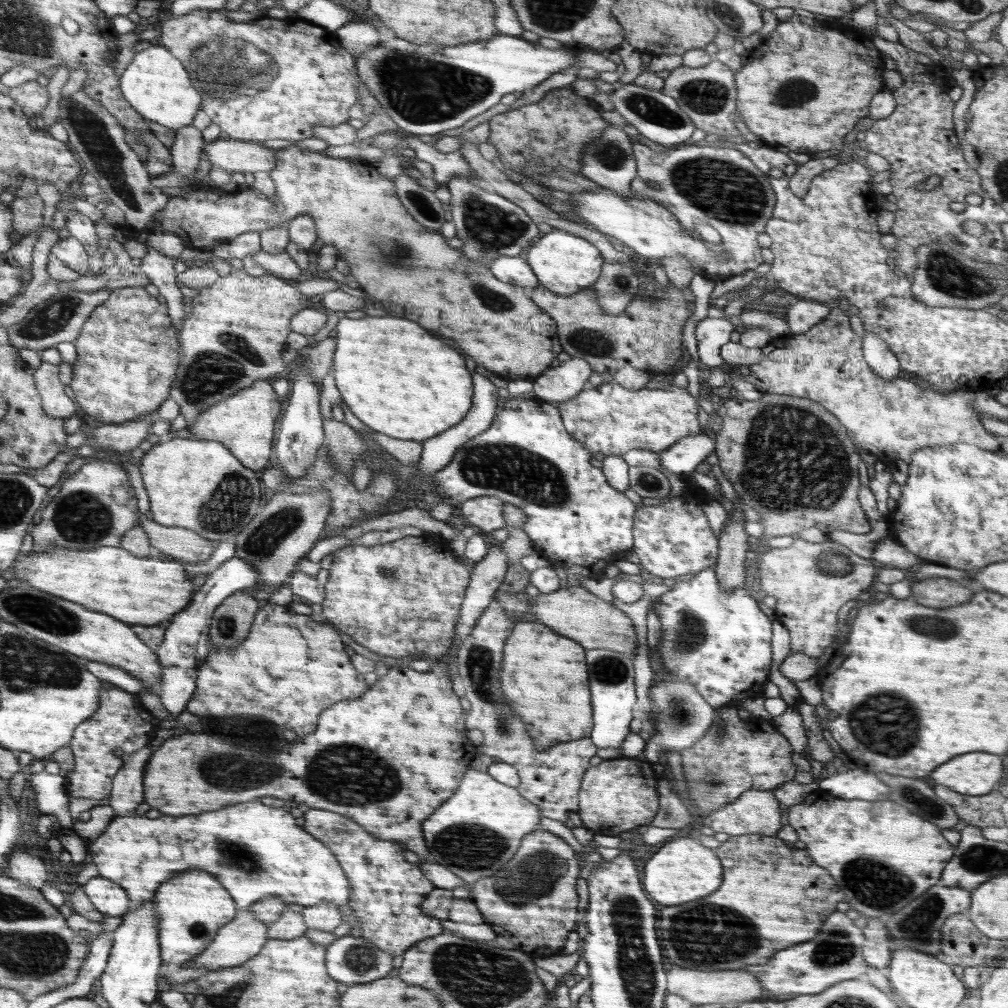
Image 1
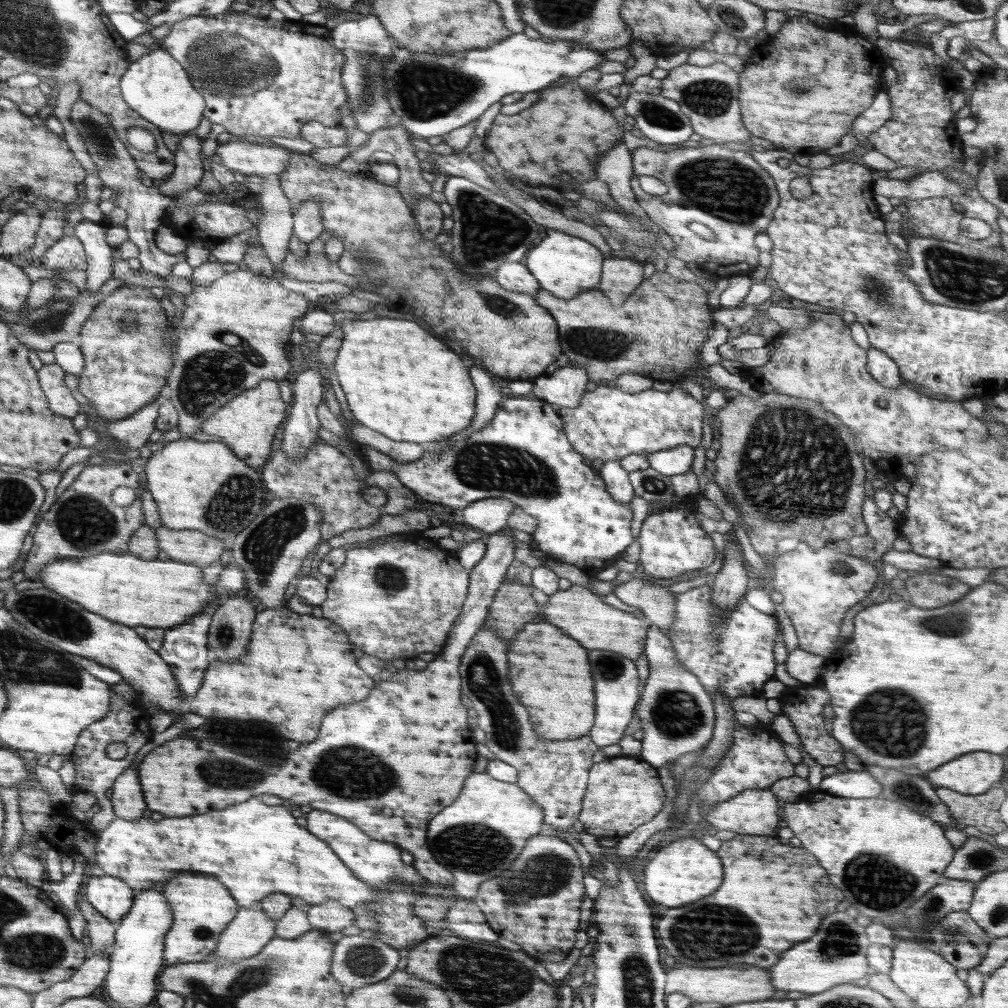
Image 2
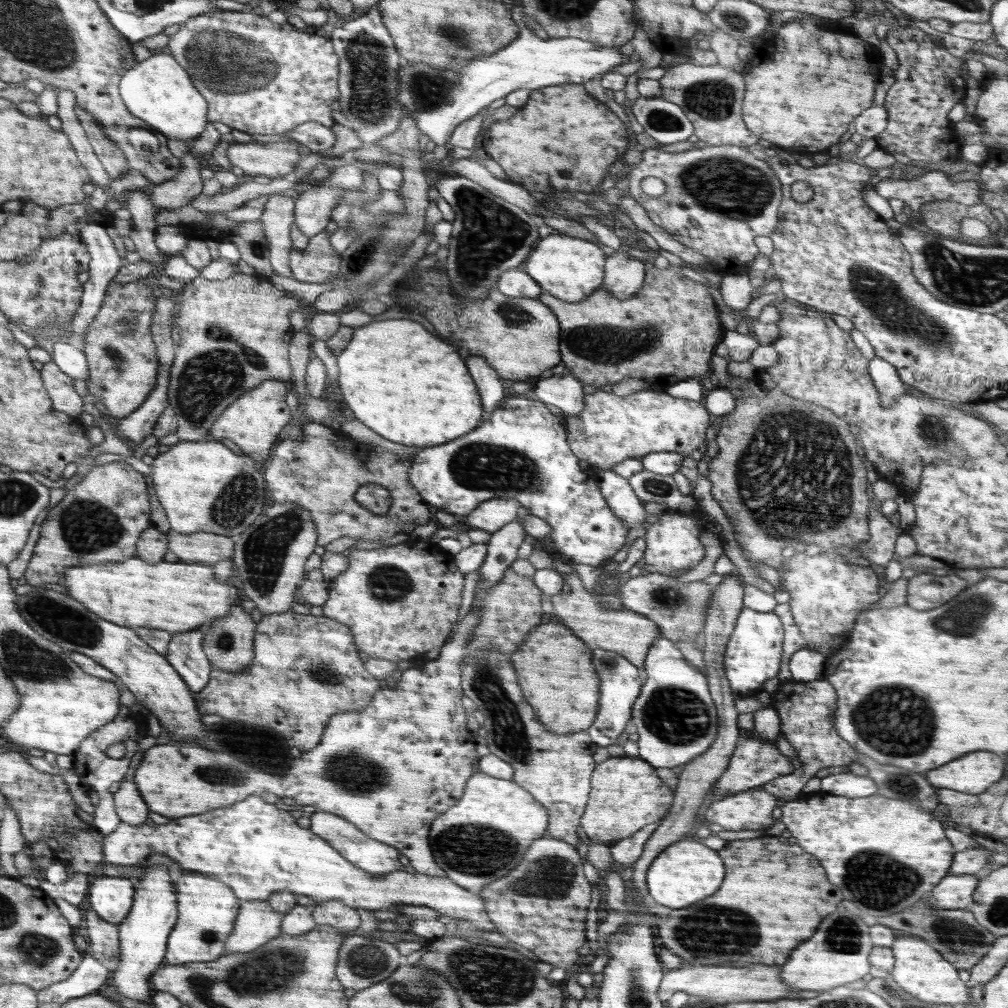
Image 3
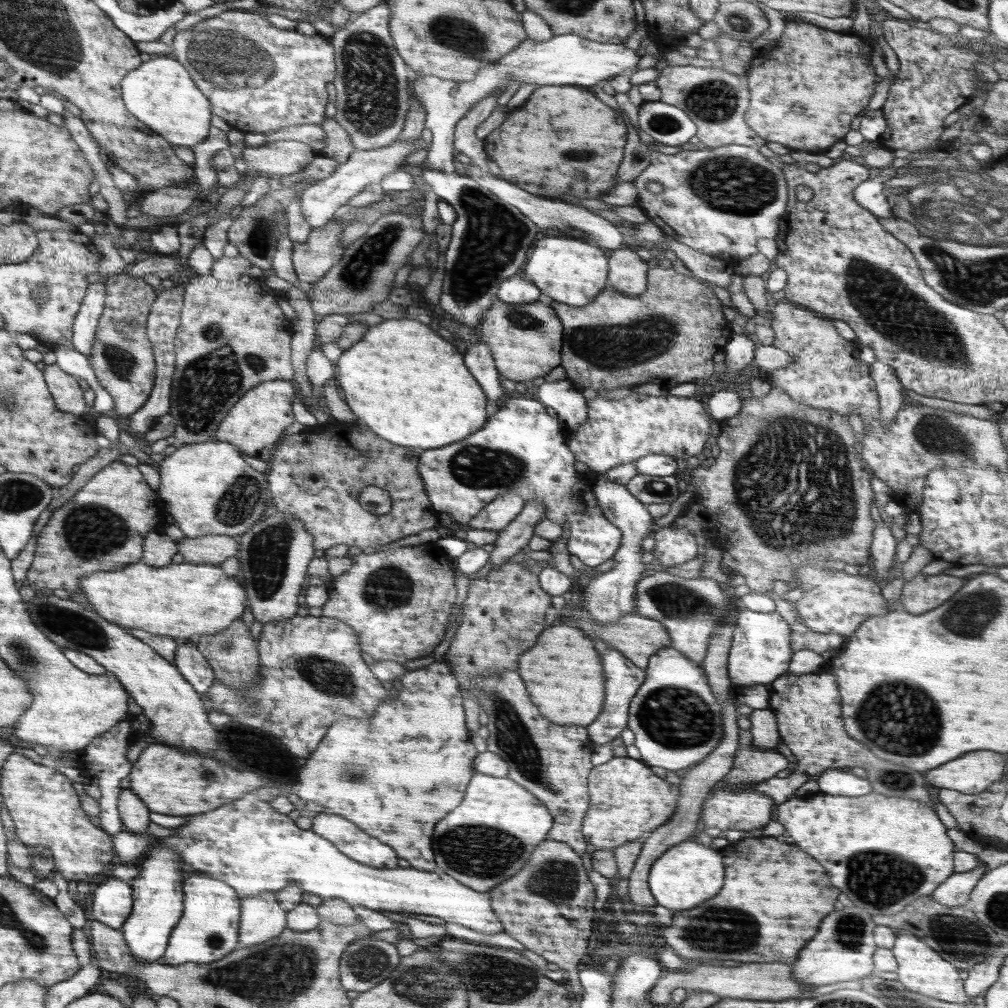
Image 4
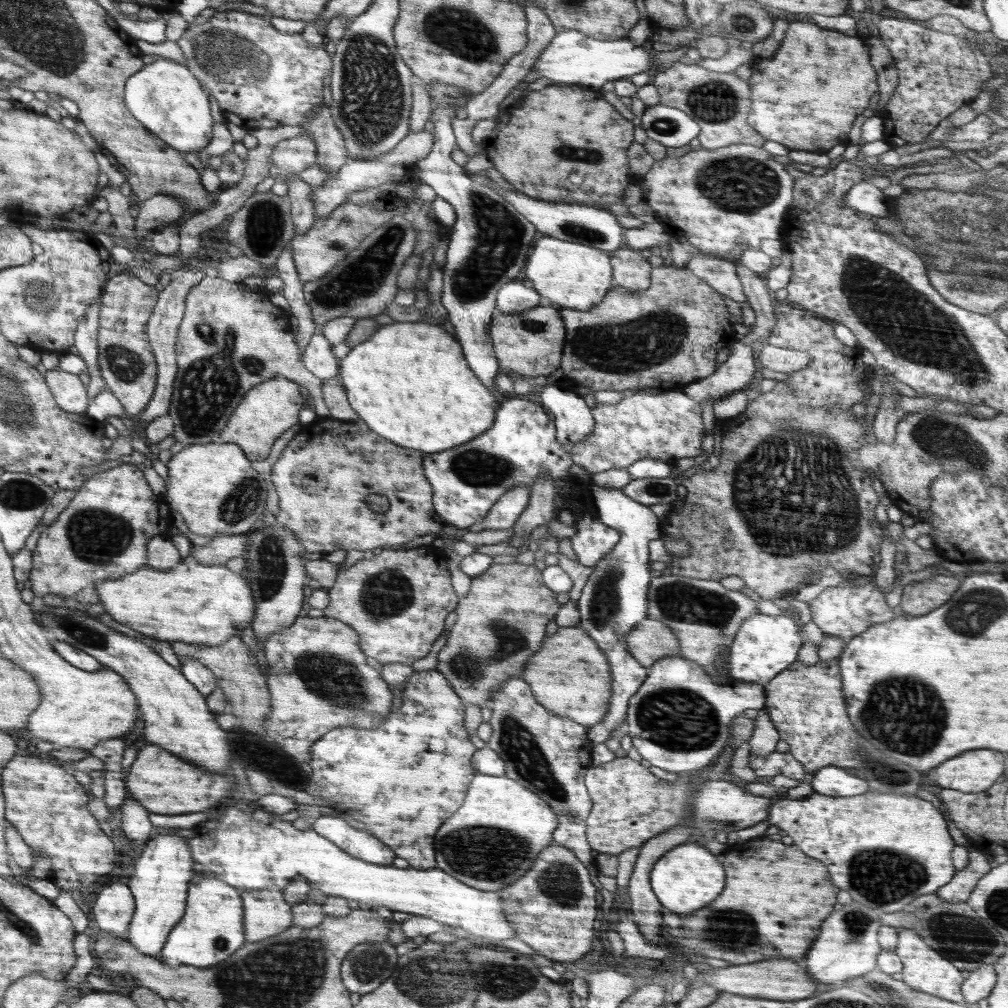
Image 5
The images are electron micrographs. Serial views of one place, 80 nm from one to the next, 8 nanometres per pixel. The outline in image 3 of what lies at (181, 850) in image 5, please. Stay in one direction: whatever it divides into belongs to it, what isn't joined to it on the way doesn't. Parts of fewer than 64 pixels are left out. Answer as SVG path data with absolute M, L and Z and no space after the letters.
M153 864L148 867L144 877L132 877L131 881L136 887L136 897L134 897L132 912L128 914L118 928L120 959L117 970L112 971L108 983L120 994L144 1003L150 996L150 974L154 974L160 969L160 960L167 952L166 940L176 928L180 917L180 909L177 903L177 894L174 894L174 884L170 880L170 873L166 865Z

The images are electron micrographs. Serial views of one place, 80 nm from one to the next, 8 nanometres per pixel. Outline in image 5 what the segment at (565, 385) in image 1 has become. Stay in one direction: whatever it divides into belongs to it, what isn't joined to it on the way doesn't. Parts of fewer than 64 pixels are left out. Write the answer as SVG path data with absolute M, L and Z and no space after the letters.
M554 384L552 386L546 386L540 394L540 404L546 406L552 414L554 414L556 438L558 439L558 445L562 449L570 452L574 445L584 441L584 439L593 433L595 427L595 420L591 409L584 401L583 397L574 394L566 390L562 384Z

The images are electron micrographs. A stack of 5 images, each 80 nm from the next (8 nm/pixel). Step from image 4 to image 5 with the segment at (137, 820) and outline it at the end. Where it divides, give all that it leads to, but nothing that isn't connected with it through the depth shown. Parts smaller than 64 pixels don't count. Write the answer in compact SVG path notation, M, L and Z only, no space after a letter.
M126 799L126 805L122 807L122 832L132 844L145 845L152 835L152 824L149 820L149 810L144 810L138 802Z

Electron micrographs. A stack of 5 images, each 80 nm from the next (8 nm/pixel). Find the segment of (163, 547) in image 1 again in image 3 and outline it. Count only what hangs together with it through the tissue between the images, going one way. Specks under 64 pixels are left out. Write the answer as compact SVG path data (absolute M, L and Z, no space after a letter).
M170 528L166 533L170 552L174 552L180 561L202 563L213 566L216 562L232 556L234 543L232 538L209 532L182 534Z

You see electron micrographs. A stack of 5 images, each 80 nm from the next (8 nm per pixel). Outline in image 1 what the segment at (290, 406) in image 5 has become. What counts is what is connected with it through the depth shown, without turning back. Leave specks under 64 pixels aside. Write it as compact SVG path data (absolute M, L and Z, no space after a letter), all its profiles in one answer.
M267 380L257 381L253 386L241 390L232 397L220 401L198 415L190 426L194 439L209 439L224 444L234 456L252 470L267 468L272 452L274 424L282 412L278 396Z

